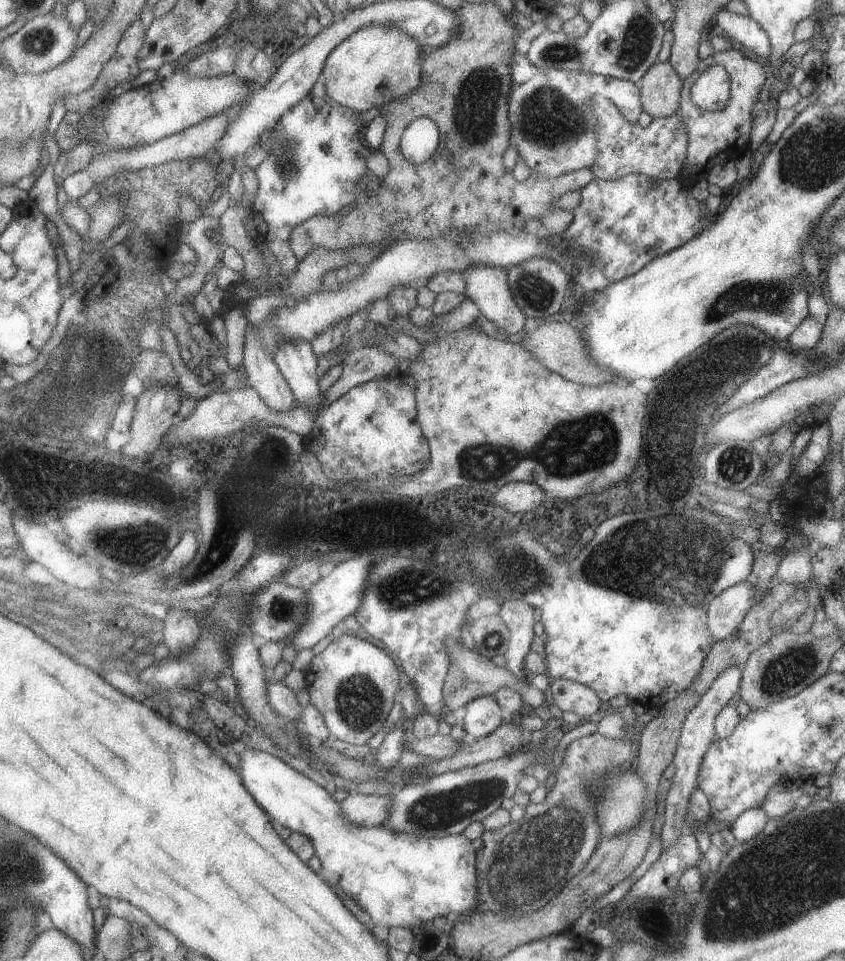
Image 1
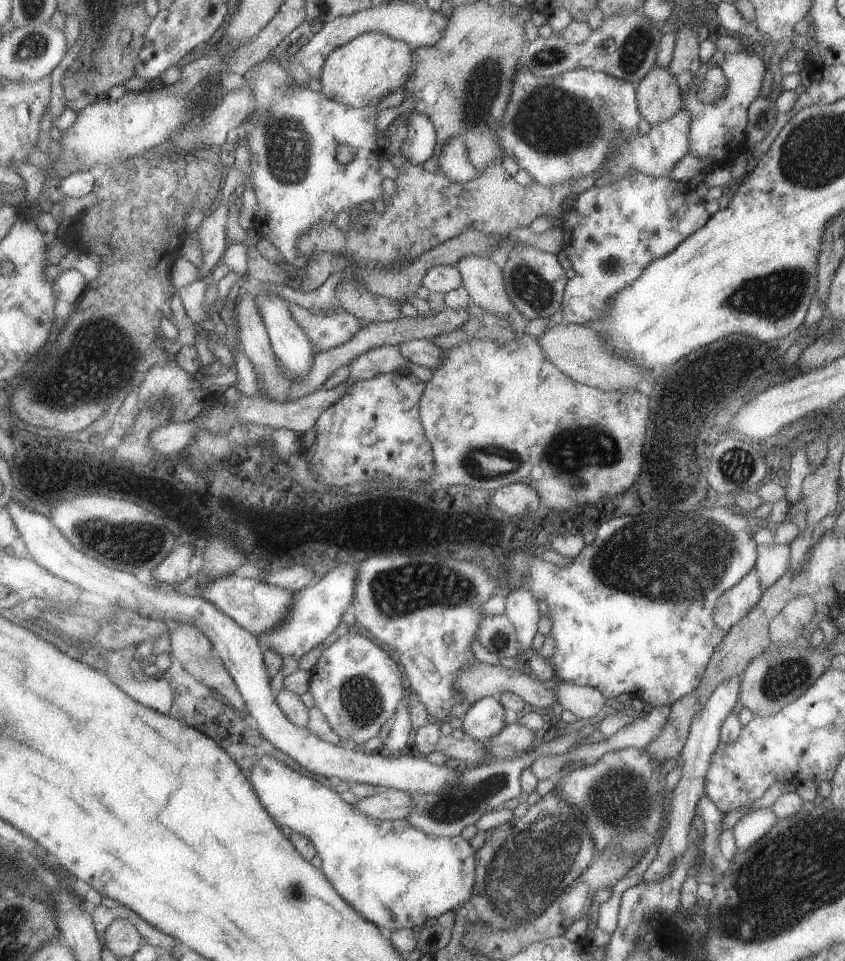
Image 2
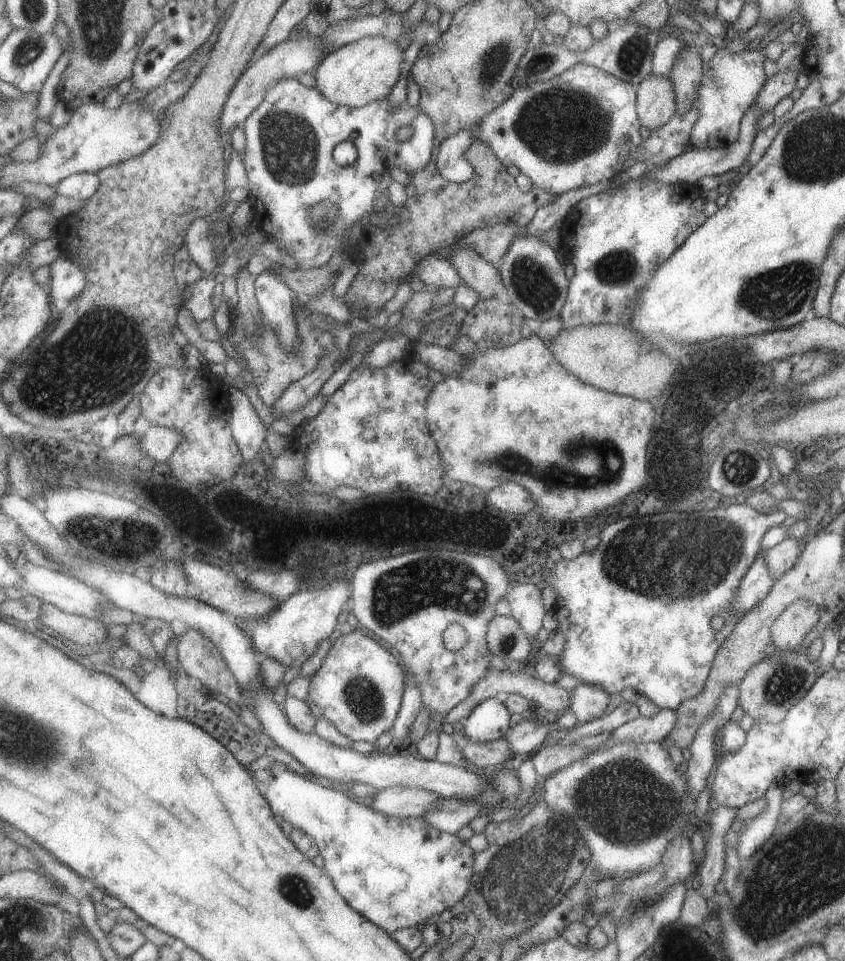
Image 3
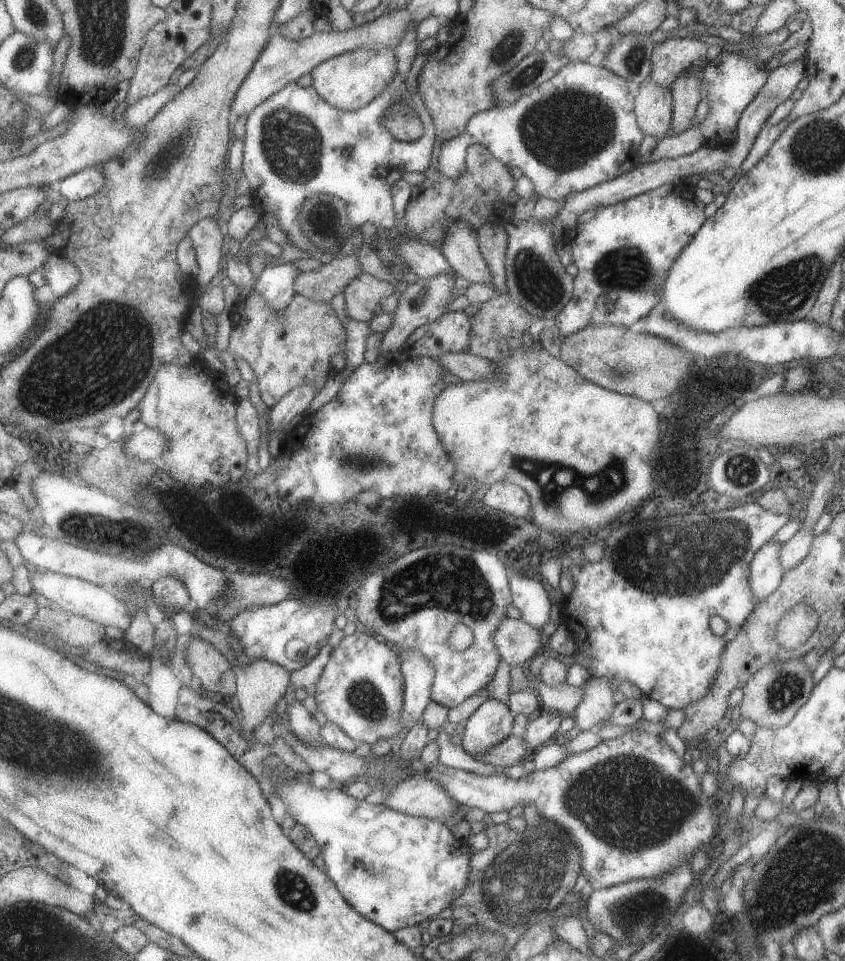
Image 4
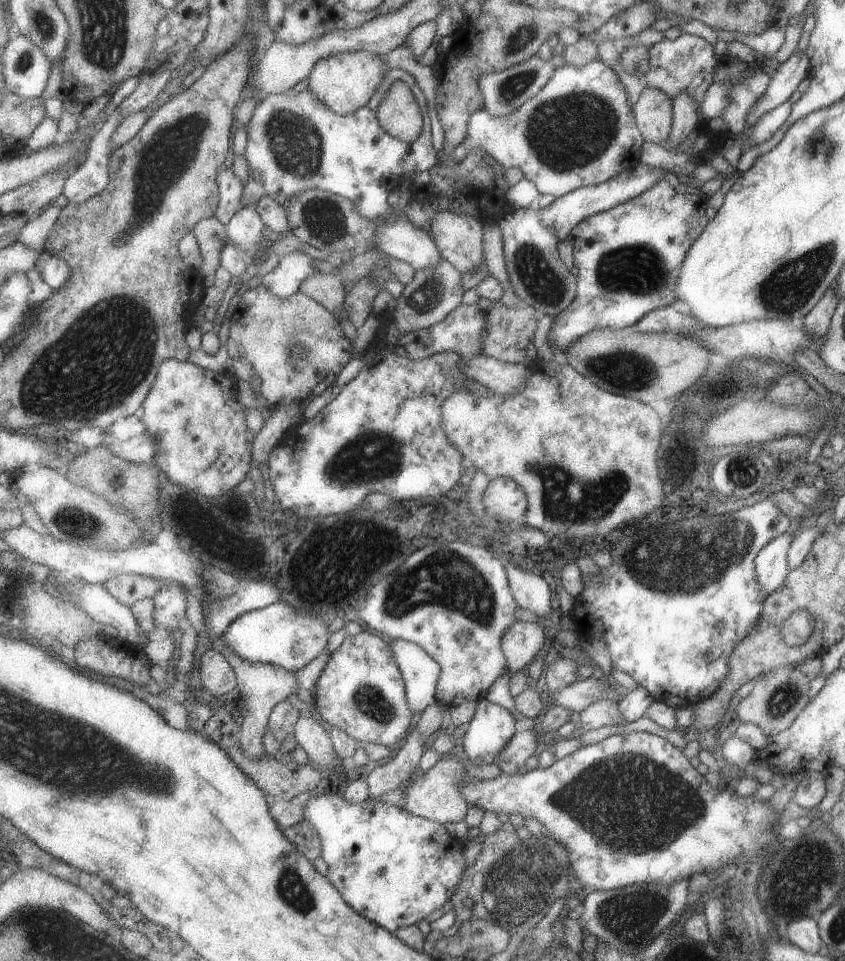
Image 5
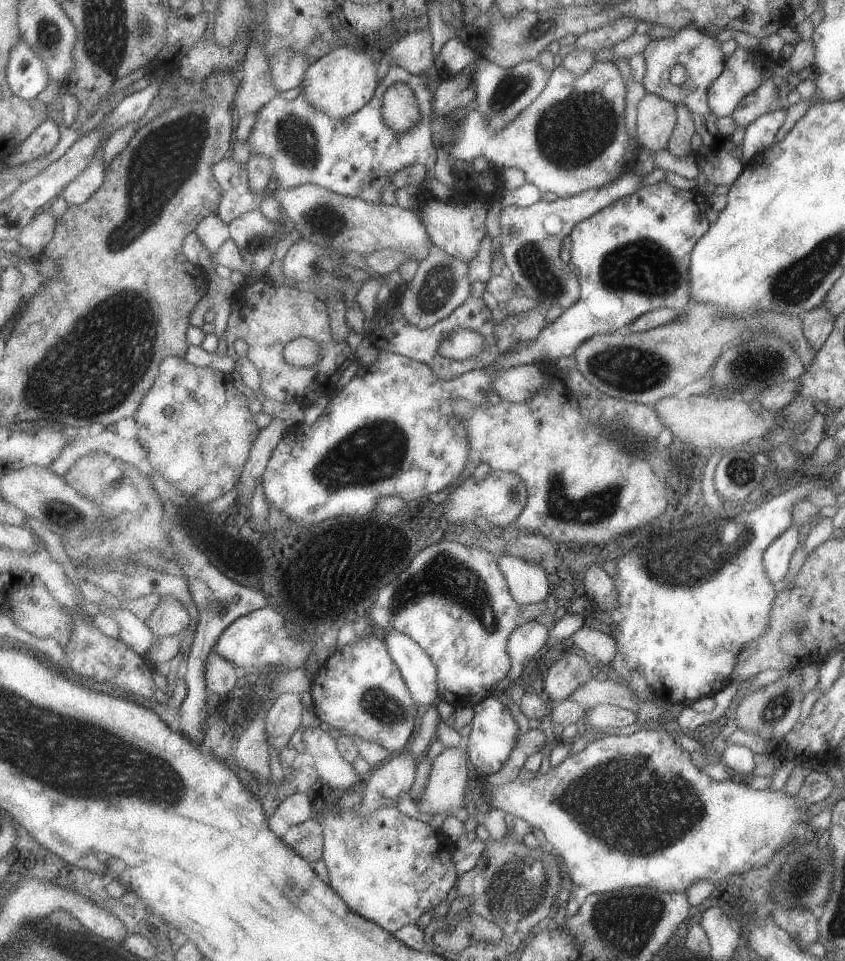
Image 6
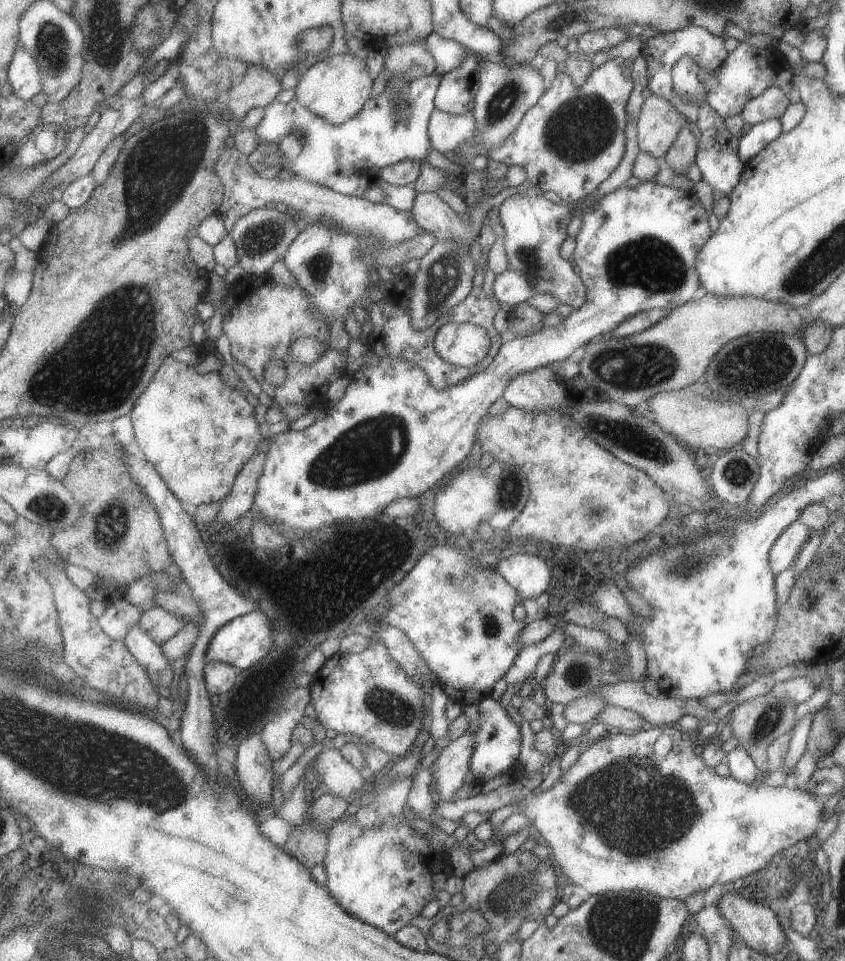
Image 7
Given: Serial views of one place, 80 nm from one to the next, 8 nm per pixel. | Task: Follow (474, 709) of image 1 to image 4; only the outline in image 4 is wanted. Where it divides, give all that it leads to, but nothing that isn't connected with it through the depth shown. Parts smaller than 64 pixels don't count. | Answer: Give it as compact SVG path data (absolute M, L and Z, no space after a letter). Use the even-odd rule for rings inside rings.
M485 699L465 722L462 749L477 759L511 735L514 715L501 701Z

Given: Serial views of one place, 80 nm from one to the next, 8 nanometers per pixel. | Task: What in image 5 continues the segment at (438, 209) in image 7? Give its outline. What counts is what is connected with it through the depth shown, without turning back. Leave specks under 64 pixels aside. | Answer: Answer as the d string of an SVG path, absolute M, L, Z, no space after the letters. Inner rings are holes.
M445 209L435 211L430 218L428 230L440 257L448 260L459 272L464 273L467 269L474 269L483 261L484 225L479 221L479 217Z

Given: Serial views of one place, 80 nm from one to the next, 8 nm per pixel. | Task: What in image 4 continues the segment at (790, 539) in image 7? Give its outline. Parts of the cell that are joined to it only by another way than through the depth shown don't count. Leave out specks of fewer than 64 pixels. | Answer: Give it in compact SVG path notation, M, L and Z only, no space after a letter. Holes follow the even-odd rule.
M767 541L751 559L748 583L757 600L771 594L781 582L784 571L779 560L781 545L778 541Z

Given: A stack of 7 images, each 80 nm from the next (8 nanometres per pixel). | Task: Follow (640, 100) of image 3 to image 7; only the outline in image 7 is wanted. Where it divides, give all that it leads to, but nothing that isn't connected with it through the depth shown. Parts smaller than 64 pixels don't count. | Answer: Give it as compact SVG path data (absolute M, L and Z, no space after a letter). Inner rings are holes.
M653 94L644 98L636 122L638 150L645 152L649 156L653 156L657 161L661 161L661 158L669 150L671 143L675 140L677 133L686 125L689 125L689 122L664 98Z

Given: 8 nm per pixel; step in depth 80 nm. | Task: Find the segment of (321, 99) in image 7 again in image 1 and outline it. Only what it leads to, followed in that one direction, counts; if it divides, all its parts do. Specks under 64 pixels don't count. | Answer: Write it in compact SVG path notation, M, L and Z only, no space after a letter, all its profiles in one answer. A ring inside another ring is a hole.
M367 24L349 36L338 48L331 52L324 69L324 79L327 97L332 103L347 106L355 112L362 113L373 107L379 108L383 104L397 99L404 99L420 87L423 68L421 65L420 45L411 36L407 36L395 26L383 24Z

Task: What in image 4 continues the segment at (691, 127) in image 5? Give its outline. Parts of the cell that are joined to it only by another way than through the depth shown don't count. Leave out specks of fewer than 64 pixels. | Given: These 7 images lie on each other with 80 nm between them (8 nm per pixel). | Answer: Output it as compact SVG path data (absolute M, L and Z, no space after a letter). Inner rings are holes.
M690 69L671 83L672 119L669 135L679 134L692 126L696 106L703 98L699 82Z

